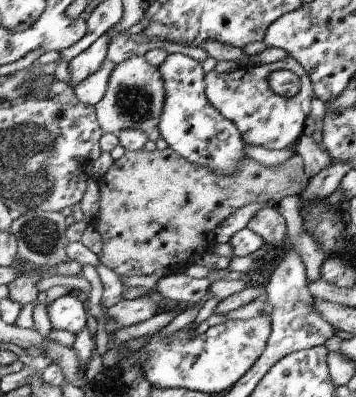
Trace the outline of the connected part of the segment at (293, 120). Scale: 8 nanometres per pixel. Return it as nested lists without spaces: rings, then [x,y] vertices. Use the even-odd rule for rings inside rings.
[[[292,57],[263,65],[240,66],[229,73],[208,71],[203,78],[203,87],[208,102],[224,117],[233,122],[241,134],[241,140],[248,144],[278,150],[292,144],[302,134],[304,118],[311,109],[311,82],[306,71]],[[290,71],[300,81],[298,92],[291,97],[274,95],[266,81],[266,73]]]

